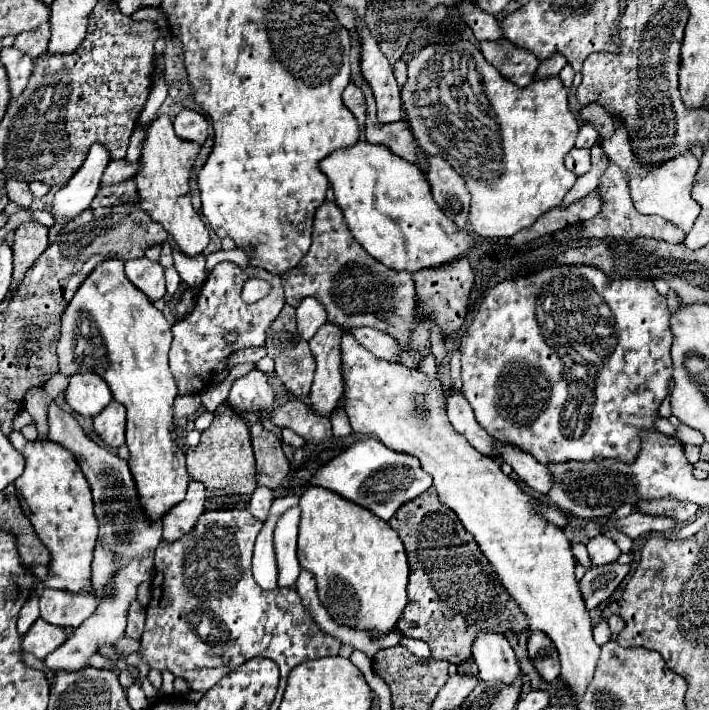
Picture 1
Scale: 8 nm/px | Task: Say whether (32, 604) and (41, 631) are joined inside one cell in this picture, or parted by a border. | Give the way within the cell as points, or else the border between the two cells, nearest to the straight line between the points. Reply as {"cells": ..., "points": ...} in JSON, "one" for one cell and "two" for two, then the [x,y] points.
{"cells":"two","points":[[21,639],[24,639],[24,636],[28,633],[28,630],[34,625],[34,622],[36,622],[36,620],[38,620],[38,618],[41,617]]}

